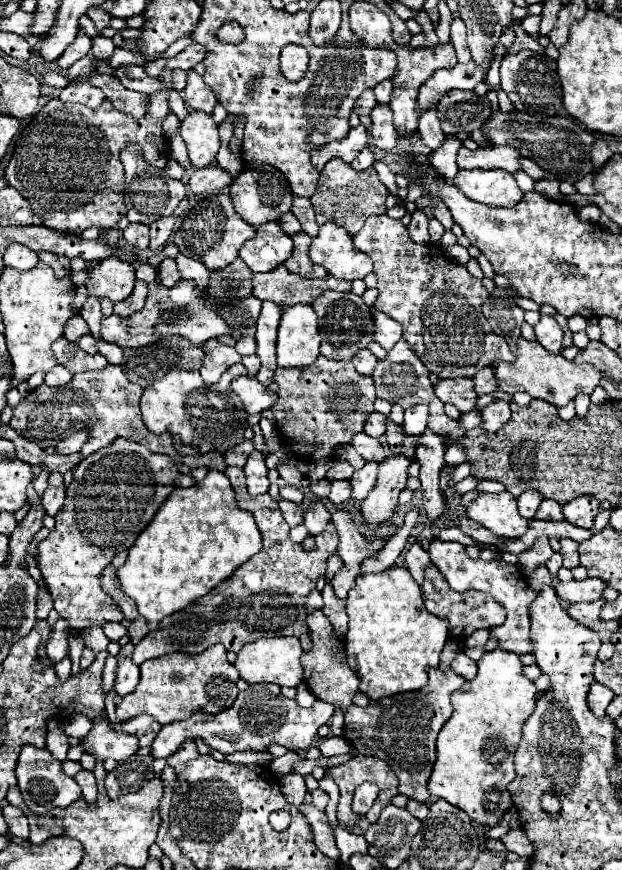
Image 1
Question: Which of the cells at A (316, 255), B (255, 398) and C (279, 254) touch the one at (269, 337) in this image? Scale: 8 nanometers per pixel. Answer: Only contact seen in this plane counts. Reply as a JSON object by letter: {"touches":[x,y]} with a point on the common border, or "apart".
{"A":"apart","B":{"touches":[260,382]},"C":"apart"}

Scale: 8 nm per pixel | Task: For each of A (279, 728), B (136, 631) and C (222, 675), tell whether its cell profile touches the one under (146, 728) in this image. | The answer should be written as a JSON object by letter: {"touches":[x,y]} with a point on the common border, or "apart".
{"A":{"touches":[156,736]},"B":"apart","C":{"touches":[145,714]}}

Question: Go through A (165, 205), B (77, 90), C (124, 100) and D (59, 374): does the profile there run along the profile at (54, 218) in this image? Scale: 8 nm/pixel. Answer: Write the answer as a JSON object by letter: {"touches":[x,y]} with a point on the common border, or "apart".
{"A":{"touches":[123,174]},"B":{"touches":[79,103]},"C":{"touches":[128,114]},"D":"apart"}

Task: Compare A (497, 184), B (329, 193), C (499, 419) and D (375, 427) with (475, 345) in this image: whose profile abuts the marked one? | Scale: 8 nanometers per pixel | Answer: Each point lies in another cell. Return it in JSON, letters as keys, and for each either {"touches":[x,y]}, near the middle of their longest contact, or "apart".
{"A":"apart","B":{"touches":[366,220]},"C":"apart","D":"apart"}

